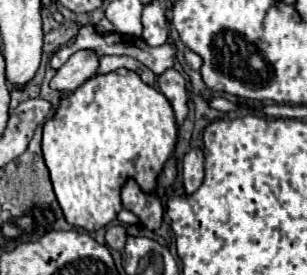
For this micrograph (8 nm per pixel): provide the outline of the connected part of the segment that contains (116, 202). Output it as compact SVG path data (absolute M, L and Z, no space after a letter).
M114 70L114 72L108 72L108 74L96 74L92 78L88 78L82 86L78 86L72 94L64 94L58 102L58 108L56 108L56 114L52 116L50 122L44 124L44 136L42 136L42 152L44 152L44 162L50 170L50 178L52 178L52 186L54 186L54 194L58 198L58 204L64 212L64 218L70 226L74 228L82 228L86 232L96 232L100 228L104 228L106 224L110 224L112 220L116 220L116 214L122 210L122 202L120 202L120 186L122 182L132 176L138 180L140 188L146 190L146 192L154 192L156 190L156 176L160 174L164 162L172 156L174 148L176 148L176 140L178 140L178 126L176 126L176 120L174 120L174 110L168 102L168 98L164 98L164 94L160 94L160 90L148 86L142 82L142 78L132 72L132 70Z

